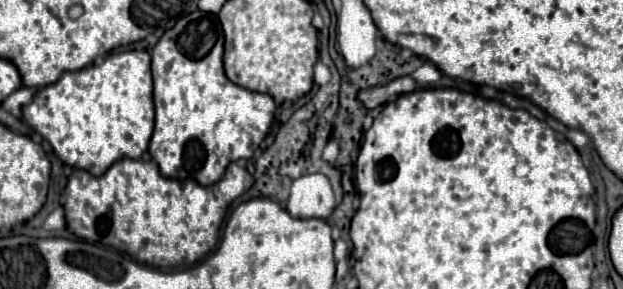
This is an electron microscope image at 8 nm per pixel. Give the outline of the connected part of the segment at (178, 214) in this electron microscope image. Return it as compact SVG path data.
M122 158L112 164L106 174L92 176L86 170L74 170L66 194L64 194L64 210L66 210L66 224L70 232L80 236L86 242L100 242L104 246L111 246L130 254L132 258L146 262L156 268L174 268L174 266L192 266L200 262L210 250L216 248L218 234L222 220L226 218L228 206L250 186L254 184L252 176L246 168L240 168L232 162L226 168L226 174L220 182L212 186L198 186L194 180L172 180L164 178L158 170L154 160L140 162L132 158Z

